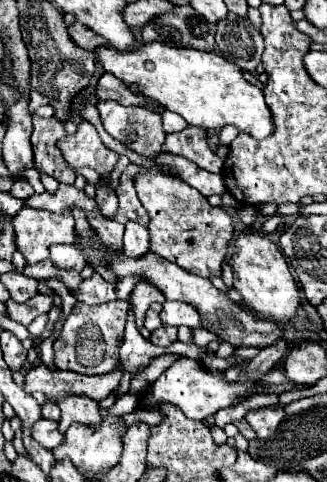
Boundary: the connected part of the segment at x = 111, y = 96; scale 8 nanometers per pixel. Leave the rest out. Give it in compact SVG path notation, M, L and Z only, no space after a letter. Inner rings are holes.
M103 74L97 82L95 94L99 100L117 100L125 106L145 106L145 98L131 94L113 74Z

